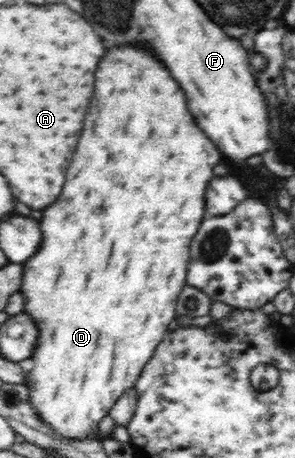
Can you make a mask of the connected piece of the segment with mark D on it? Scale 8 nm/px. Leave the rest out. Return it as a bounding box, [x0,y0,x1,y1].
[21,45,220,440]

